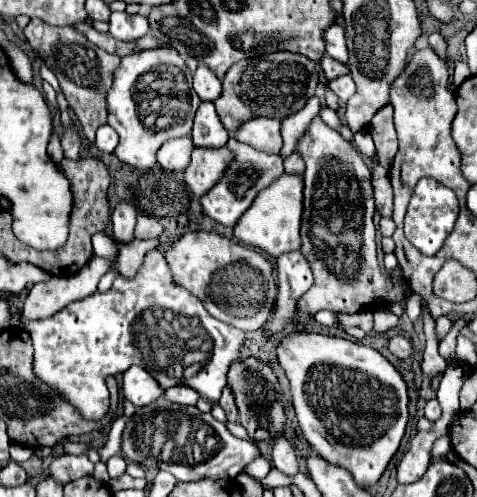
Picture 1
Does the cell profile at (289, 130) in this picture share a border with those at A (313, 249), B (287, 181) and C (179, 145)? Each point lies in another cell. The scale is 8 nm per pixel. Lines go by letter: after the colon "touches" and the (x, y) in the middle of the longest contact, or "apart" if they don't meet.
A: touches (304, 132)
B: apart
C: apart

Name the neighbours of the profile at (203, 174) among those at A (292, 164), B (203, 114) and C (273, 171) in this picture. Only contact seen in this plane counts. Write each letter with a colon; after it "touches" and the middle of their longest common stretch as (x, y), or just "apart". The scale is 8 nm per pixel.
A: apart
B: touches (209, 147)
C: touches (223, 173)

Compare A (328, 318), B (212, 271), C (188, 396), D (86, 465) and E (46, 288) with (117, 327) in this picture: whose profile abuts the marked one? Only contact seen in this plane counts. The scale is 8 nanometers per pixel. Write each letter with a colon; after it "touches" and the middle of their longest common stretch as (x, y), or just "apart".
A: apart
B: touches (197, 297)
C: touches (185, 386)
D: apart
E: touches (61, 309)

